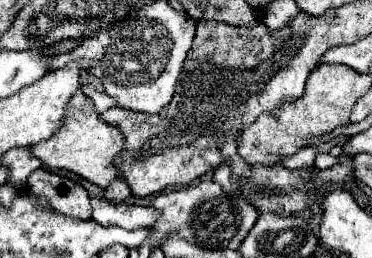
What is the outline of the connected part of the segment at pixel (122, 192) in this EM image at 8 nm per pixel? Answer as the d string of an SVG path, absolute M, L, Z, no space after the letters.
M117 178L111 182L111 186L105 190L105 198L111 202L123 202L131 194L129 184L123 178Z

